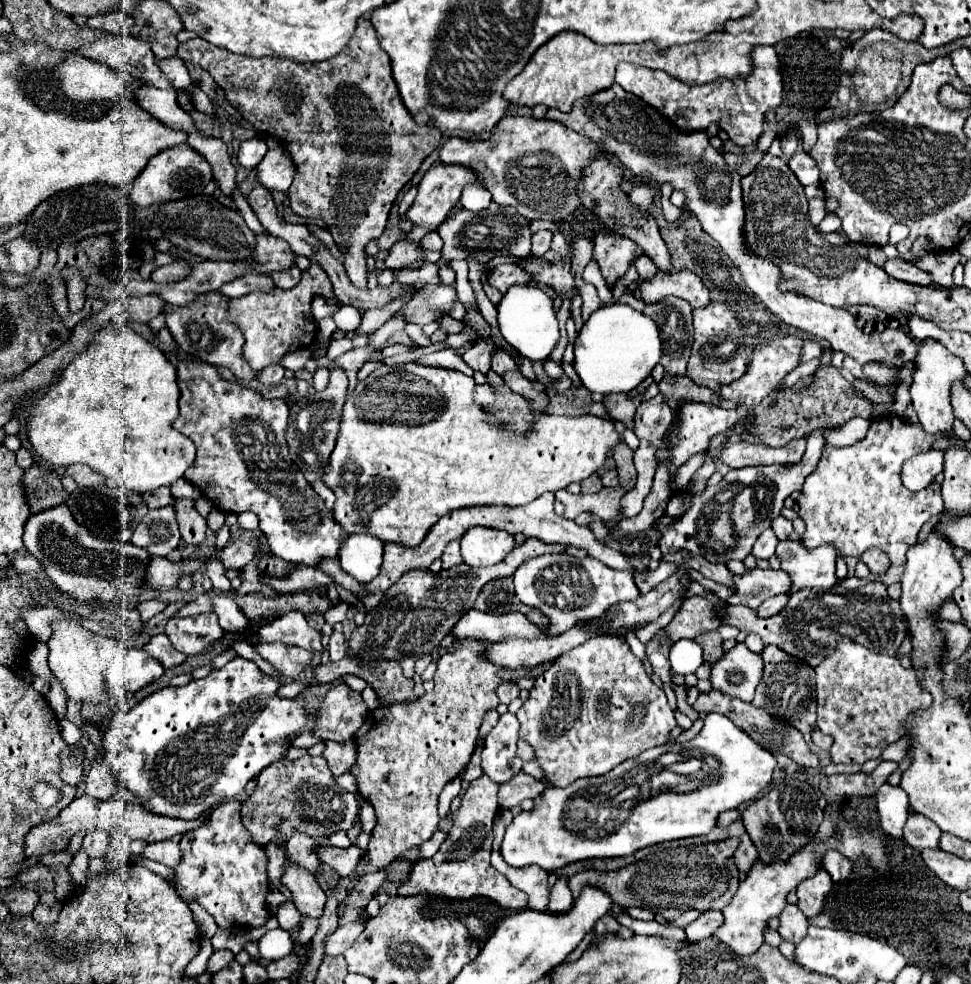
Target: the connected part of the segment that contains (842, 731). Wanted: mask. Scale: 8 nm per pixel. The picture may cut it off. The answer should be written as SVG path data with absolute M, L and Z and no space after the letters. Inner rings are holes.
M842 638L836 652L820 662L814 672L818 702L816 724L824 734L830 734L834 738L834 744L830 748L834 764L864 764L870 758L878 758L888 744L904 736L904 718L918 710L926 710L932 703L931 695L920 688L914 668L906 670L894 656L870 652L850 638Z

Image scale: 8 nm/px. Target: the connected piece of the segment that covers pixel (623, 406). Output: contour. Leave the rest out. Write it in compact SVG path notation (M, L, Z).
M608 394L604 400L604 406L608 408L608 412L612 414L614 420L626 424L628 428L632 428L634 424L634 412L640 406L640 394L634 398L628 398L626 394Z

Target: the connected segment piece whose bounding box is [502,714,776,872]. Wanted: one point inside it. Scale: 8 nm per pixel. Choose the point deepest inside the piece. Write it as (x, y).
(569, 824)

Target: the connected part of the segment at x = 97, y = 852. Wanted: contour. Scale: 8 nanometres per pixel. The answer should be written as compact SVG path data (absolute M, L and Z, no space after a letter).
M92 830L84 836L82 842L82 850L88 854L88 858L102 858L108 850L110 844L110 836L104 830Z

